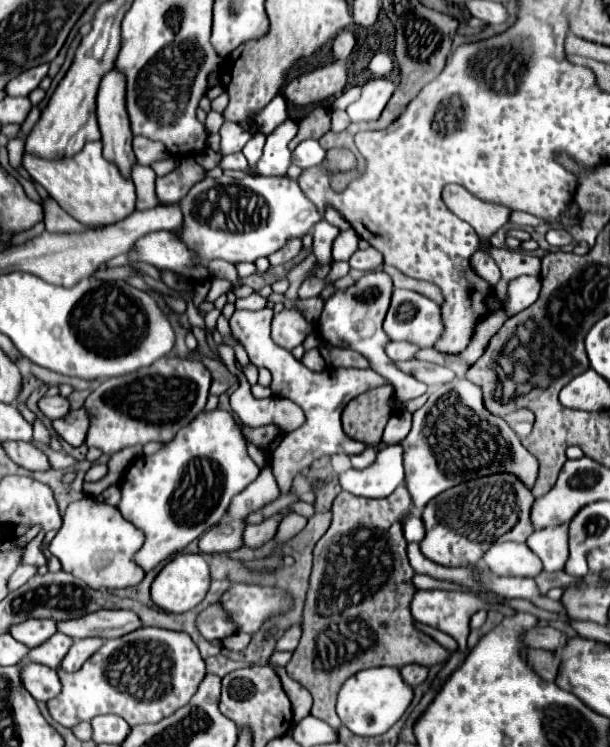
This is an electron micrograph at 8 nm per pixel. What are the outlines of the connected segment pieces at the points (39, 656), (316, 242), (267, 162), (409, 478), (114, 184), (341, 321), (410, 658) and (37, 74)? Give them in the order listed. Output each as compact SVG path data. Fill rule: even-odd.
M55 634L47 644L39 644L39 648L29 650L27 658L31 662L39 662L39 664L45 664L49 668L57 668L61 664L63 656L69 652L71 644L73 644L71 638Z
M321 220L313 226L313 254L319 264L331 262L331 244L337 238L339 228L331 226L327 220Z
M295 120L281 122L269 136L267 144L263 148L263 156L257 162L257 174L259 176L285 176L287 168L291 166L291 152L289 142L295 138L299 126Z
M465 378L437 386L413 416L413 428L401 446L405 456L405 486L413 496L415 510L423 510L437 494L461 482L493 472L511 472L533 488L539 470L537 460L501 416L487 412L479 386Z
M87 142L85 148L67 160L43 160L31 154L23 156L23 168L47 190L47 194L59 202L75 220L85 226L115 224L135 212L135 186L125 180L119 170L107 162L101 154L101 142Z
M373 270L367 272L363 278L359 278L351 288L347 290L337 290L323 306L323 314L319 318L319 332L321 338L327 340L333 346L347 346L351 350L361 352L369 362L375 372L385 376L397 392L397 400L413 400L421 394L425 394L427 384L415 380L413 376L401 372L399 368L393 366L393 362L387 358L385 344L389 342L387 334L383 332L381 324L387 314L389 302L391 302L391 292L393 292L393 282L383 270ZM339 342L339 344L337 344Z
M399 486L391 496L379 500L361 498L351 492L341 492L333 502L333 522L313 550L313 572L309 580L309 592L301 624L303 634L285 670L293 680L297 680L311 692L311 714L319 720L325 720L333 728L341 726L341 720L335 712L335 702L339 688L349 676L375 666L403 668L405 664L413 662L433 666L449 658L449 652L441 644L437 644L433 638L429 638L413 626L409 604L415 592L415 586L411 584L415 572L405 554L405 536L401 524L403 516L407 516L409 512L413 512L413 504L405 486Z
M41 64L41 66L35 66L31 70L19 74L5 86L5 94L7 96L29 96L29 92L35 90L39 86L39 82L47 76L47 70L49 70L49 66Z

